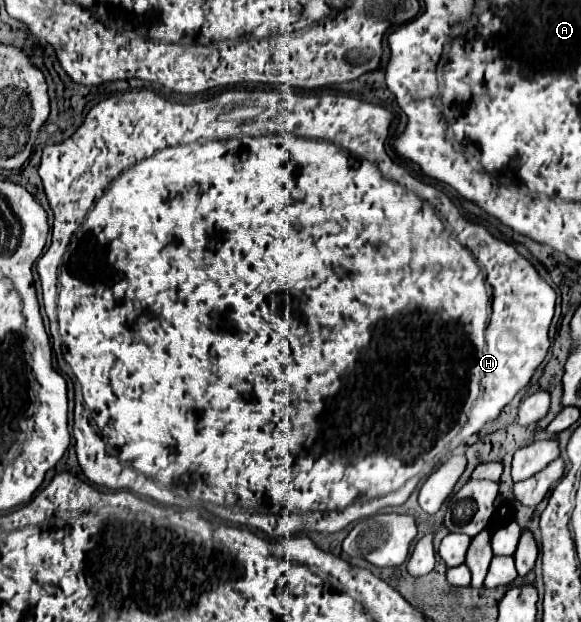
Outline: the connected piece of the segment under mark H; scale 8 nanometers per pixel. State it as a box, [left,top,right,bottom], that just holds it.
[37,88,557,538]

